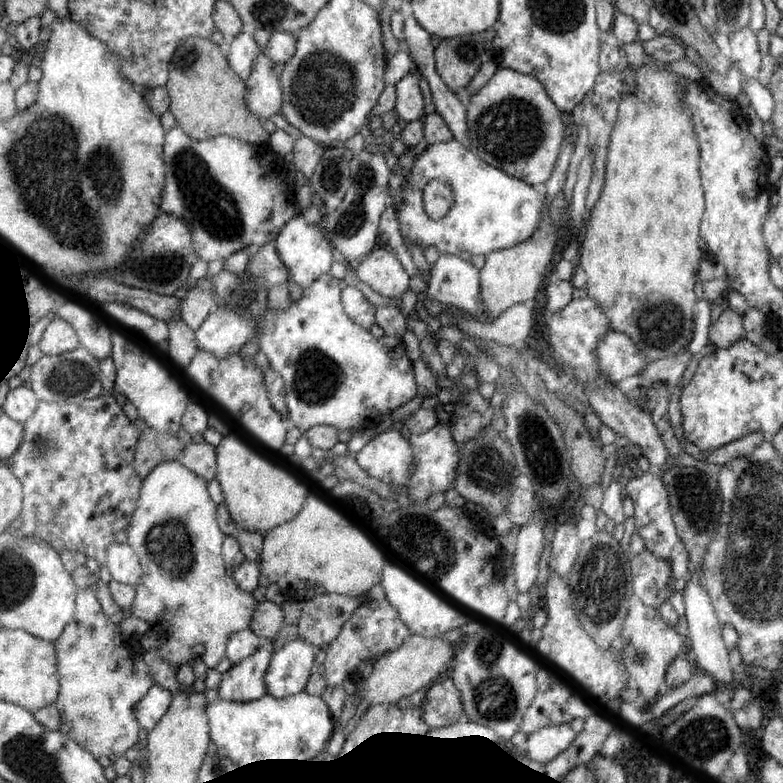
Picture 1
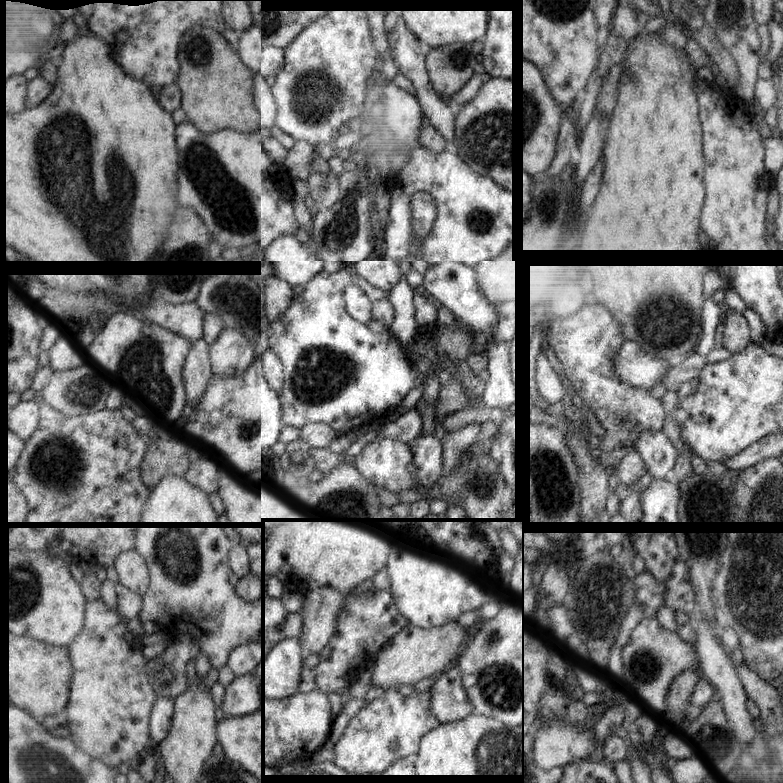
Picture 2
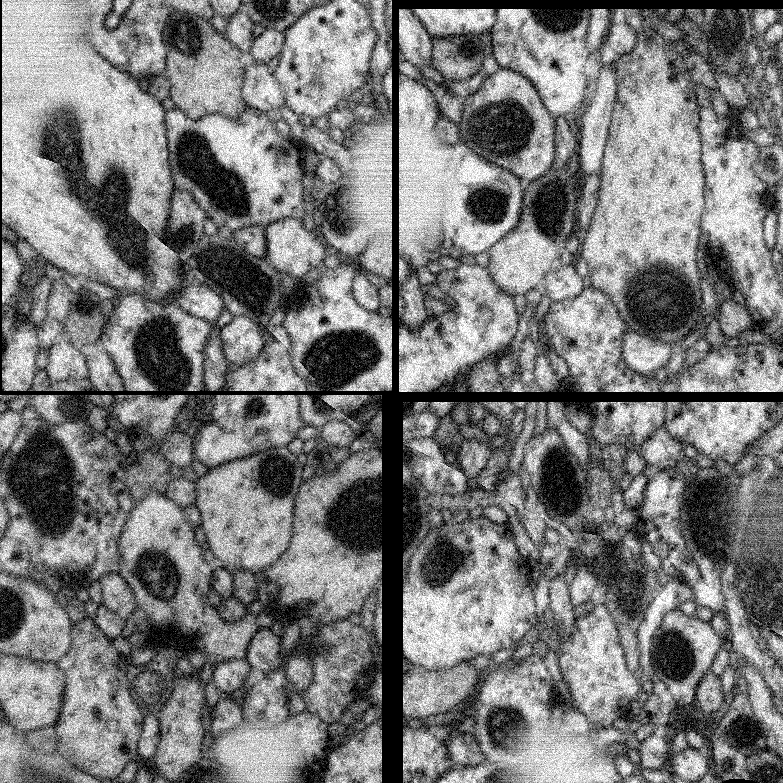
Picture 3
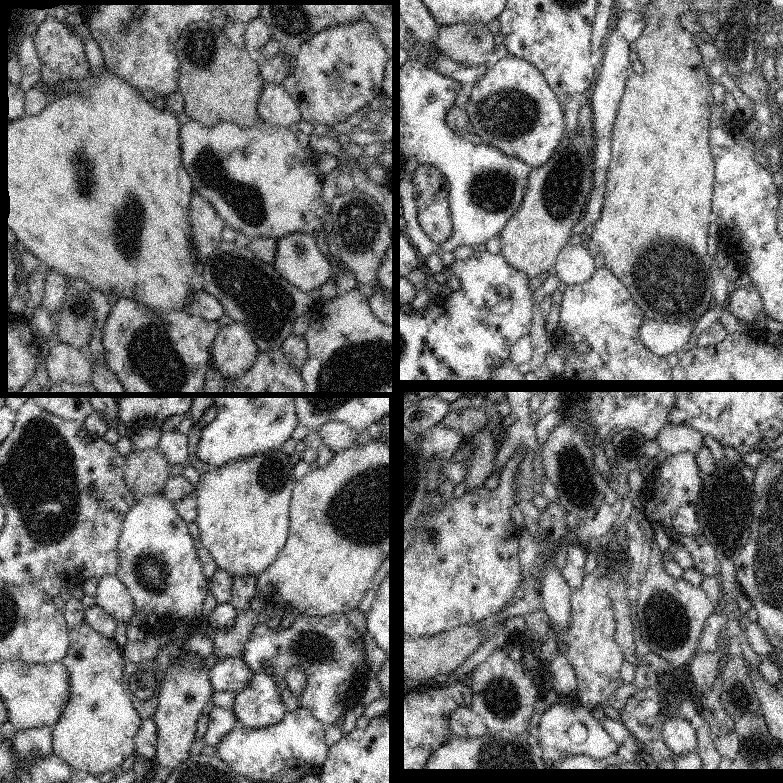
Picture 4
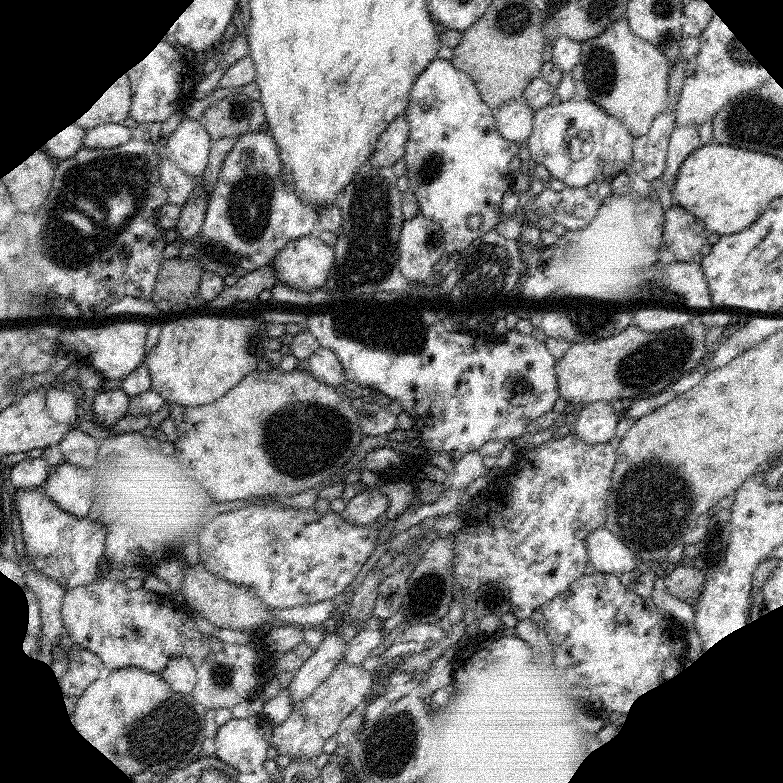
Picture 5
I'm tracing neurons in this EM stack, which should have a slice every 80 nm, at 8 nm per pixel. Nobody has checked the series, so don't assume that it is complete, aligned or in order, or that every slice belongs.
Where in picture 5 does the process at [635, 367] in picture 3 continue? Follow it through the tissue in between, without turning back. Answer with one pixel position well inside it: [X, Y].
[606, 552]

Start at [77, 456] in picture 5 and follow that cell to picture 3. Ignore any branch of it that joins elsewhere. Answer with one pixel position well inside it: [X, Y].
[229, 677]

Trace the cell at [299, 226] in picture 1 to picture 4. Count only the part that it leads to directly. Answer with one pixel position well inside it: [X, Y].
[299, 259]

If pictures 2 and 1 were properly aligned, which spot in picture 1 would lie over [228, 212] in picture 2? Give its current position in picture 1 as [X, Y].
[217, 218]

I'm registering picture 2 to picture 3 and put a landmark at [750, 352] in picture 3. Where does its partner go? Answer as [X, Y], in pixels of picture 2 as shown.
[755, 363]

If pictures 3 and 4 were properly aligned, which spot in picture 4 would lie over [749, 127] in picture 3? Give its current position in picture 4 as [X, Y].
[760, 113]

